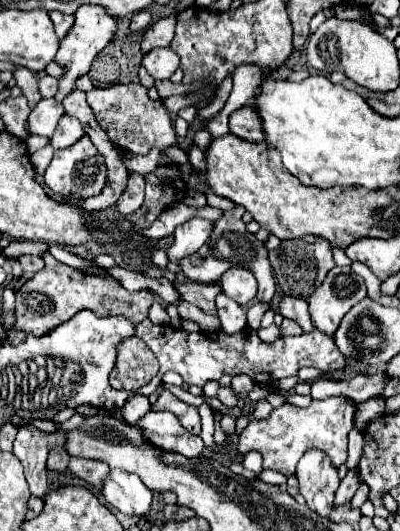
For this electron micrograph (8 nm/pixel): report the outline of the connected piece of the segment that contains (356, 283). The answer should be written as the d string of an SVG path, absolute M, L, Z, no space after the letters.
M335 266L323 284L309 296L309 312L317 326L333 338L343 314L367 296L365 280L351 266Z

